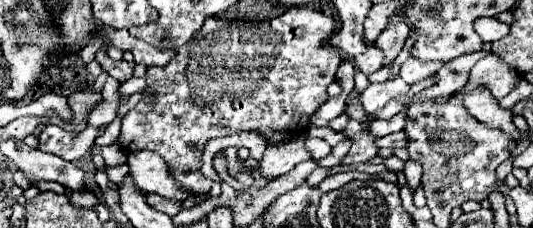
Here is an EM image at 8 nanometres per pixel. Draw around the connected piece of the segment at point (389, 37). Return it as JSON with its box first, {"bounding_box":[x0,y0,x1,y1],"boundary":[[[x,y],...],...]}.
{"bounding_box":[374,17,410,67],"boundary":[[[392,17],[390,19],[390,27],[374,43],[376,47],[380,47],[384,51],[382,67],[388,67],[398,57],[398,53],[402,51],[404,43],[406,43],[408,33],[410,33],[410,29],[408,29],[406,21],[402,21],[402,17]]]}

